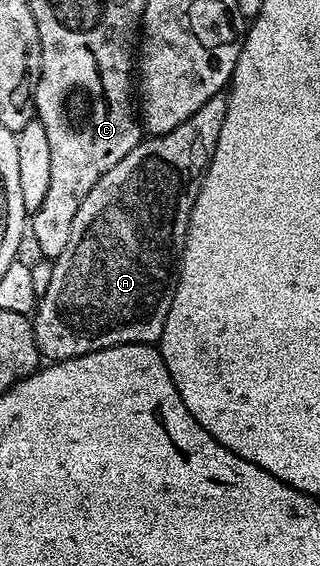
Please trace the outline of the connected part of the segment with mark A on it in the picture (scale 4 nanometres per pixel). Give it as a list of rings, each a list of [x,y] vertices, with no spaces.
[[[226,94],[214,95],[212,99],[205,101],[205,105],[201,105],[201,109],[197,109],[197,113],[193,113],[193,117],[189,117],[184,123],[177,125],[177,129],[140,141],[130,153],[121,157],[121,161],[117,161],[117,165],[113,165],[113,169],[109,169],[109,173],[105,173],[101,177],[101,181],[97,181],[97,185],[93,185],[93,189],[89,189],[85,201],[81,201],[81,205],[77,209],[77,217],[73,217],[69,245],[65,245],[65,253],[61,253],[58,259],[54,260],[52,267],[55,268],[52,269],[51,276],[47,279],[47,288],[44,291],[42,288],[41,298],[37,303],[37,314],[34,316],[33,326],[40,356],[47,358],[48,355],[48,360],[58,361],[60,359],[76,359],[85,353],[93,353],[106,347],[116,347],[126,343],[158,344],[165,329],[165,317],[173,305],[173,293],[177,289],[179,263],[183,259],[183,246],[187,240],[187,226],[191,210],[199,192],[199,184],[203,181],[203,174],[207,172],[207,166],[210,165],[215,152],[217,137],[221,133],[221,125],[225,121],[226,112]]]

